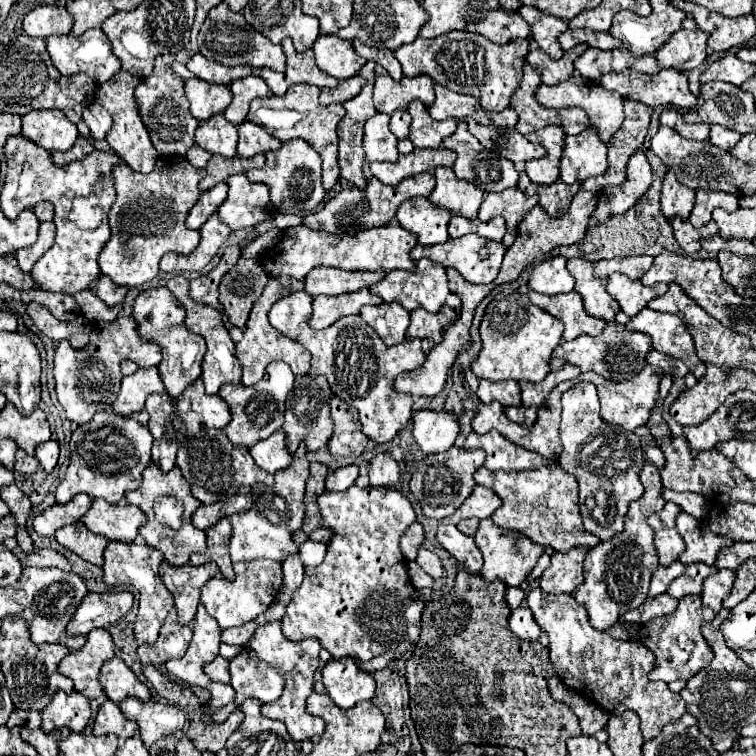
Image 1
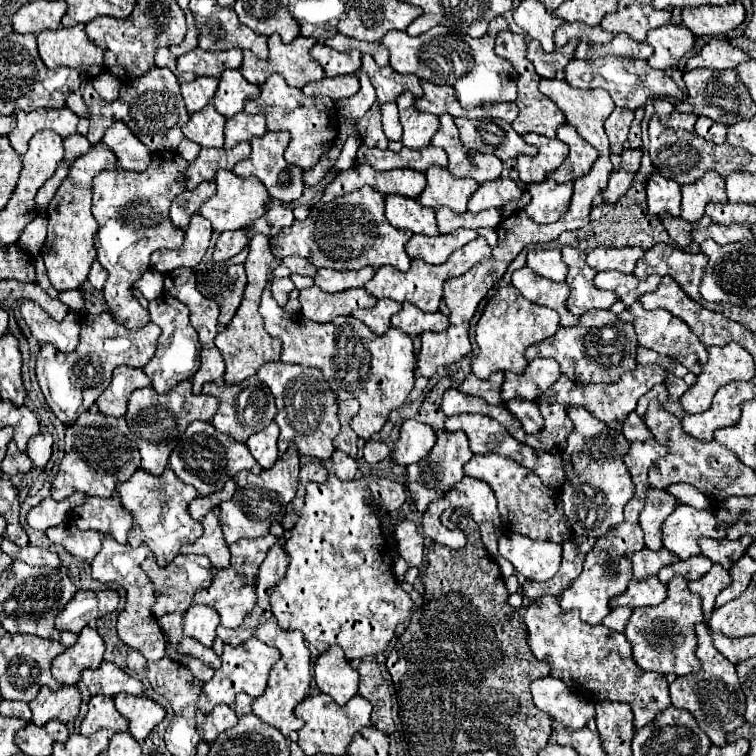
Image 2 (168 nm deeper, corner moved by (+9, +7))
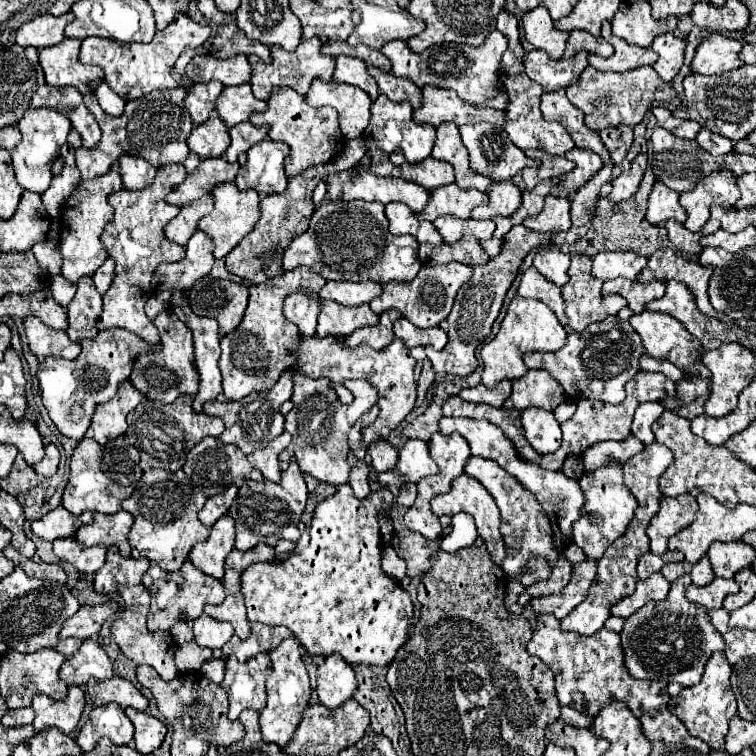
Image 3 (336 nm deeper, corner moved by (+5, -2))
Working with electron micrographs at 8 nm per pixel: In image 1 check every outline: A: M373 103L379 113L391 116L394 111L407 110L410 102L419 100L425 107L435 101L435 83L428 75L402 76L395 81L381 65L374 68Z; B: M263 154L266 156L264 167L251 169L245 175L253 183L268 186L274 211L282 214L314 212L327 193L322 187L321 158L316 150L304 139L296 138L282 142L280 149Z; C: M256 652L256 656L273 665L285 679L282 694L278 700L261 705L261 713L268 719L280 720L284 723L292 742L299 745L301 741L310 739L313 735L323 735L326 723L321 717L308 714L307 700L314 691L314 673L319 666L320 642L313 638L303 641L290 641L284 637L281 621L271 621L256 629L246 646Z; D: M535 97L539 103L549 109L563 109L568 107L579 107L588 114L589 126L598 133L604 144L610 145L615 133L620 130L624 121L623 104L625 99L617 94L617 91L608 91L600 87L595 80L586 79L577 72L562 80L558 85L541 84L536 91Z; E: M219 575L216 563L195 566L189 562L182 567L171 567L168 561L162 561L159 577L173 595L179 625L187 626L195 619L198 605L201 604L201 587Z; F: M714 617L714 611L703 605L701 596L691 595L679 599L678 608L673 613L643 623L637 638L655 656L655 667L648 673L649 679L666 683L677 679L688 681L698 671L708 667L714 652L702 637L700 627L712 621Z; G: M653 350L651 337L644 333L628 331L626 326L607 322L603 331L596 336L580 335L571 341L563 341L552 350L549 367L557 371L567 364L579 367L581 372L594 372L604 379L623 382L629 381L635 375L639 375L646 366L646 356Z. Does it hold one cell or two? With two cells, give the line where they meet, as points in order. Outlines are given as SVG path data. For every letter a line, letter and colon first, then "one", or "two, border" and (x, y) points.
A: one
B: one
C: one
D: one
E: one
F: one
G: one

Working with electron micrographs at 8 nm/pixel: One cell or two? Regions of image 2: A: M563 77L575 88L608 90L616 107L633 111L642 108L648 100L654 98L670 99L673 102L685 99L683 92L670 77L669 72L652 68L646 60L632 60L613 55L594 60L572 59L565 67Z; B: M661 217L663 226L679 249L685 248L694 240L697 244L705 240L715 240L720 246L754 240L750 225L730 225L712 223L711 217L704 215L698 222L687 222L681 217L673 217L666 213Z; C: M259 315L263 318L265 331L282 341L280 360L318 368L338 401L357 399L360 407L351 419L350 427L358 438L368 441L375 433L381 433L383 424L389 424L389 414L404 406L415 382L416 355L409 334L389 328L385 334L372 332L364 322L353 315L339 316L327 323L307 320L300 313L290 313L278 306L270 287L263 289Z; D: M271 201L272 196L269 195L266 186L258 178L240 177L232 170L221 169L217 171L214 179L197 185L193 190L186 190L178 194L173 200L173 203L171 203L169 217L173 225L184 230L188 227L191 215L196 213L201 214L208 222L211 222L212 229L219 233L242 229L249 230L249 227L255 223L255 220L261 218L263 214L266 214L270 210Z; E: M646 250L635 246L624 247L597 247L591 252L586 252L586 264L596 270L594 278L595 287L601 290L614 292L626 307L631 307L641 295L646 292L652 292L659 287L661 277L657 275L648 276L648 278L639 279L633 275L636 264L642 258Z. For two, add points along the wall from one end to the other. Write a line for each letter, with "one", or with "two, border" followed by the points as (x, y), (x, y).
A: one
B: two, border (712, 223), (703, 227), (696, 227), (690, 233), (692, 239)
C: one
D: two, border (214, 178), (216, 191), (198, 209), (198, 213)
E: two, border (597, 272), (604, 269), (615, 269), (632, 275)

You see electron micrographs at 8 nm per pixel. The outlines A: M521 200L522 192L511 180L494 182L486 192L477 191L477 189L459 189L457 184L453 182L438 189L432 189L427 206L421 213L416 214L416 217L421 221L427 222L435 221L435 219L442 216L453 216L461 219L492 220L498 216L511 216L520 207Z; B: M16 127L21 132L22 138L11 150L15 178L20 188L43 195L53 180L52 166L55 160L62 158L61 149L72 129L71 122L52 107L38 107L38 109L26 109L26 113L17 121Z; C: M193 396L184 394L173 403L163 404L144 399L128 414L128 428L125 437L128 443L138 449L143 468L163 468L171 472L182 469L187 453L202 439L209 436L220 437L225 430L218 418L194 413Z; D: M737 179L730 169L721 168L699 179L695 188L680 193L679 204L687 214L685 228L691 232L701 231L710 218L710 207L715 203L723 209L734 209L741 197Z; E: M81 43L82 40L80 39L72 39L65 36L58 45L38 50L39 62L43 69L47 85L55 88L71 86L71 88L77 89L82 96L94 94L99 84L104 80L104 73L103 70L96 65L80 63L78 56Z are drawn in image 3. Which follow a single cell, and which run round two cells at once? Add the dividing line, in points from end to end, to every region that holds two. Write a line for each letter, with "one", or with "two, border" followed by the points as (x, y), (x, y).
A: two, border (487, 191), (487, 202), (476, 206), (471, 211), (470, 217)
B: one
C: one
D: one
E: one

